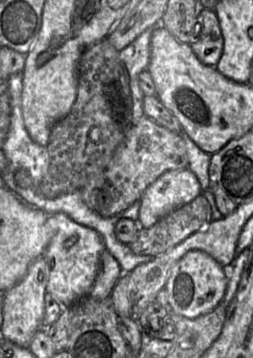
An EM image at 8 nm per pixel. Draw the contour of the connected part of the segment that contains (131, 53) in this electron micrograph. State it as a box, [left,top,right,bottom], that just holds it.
[119,27,154,125]

